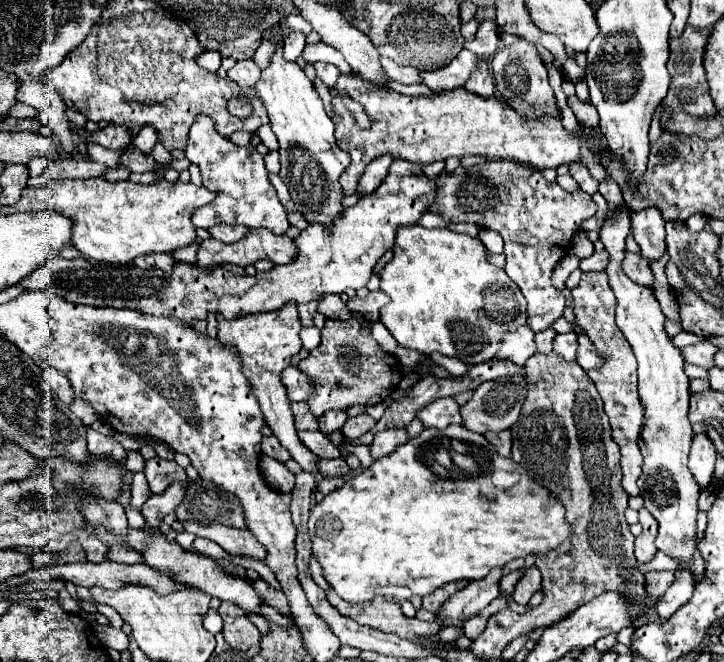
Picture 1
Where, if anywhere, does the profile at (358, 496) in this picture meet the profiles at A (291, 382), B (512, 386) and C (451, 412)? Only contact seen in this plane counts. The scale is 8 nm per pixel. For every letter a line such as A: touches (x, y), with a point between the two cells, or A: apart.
A: apart
B: touches (471, 430)
C: touches (443, 428)

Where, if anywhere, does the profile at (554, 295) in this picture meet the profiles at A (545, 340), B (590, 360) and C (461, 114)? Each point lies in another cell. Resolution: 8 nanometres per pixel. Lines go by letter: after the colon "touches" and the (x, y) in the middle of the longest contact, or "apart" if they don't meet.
A: touches (543, 329)
B: apart
C: touches (518, 161)

